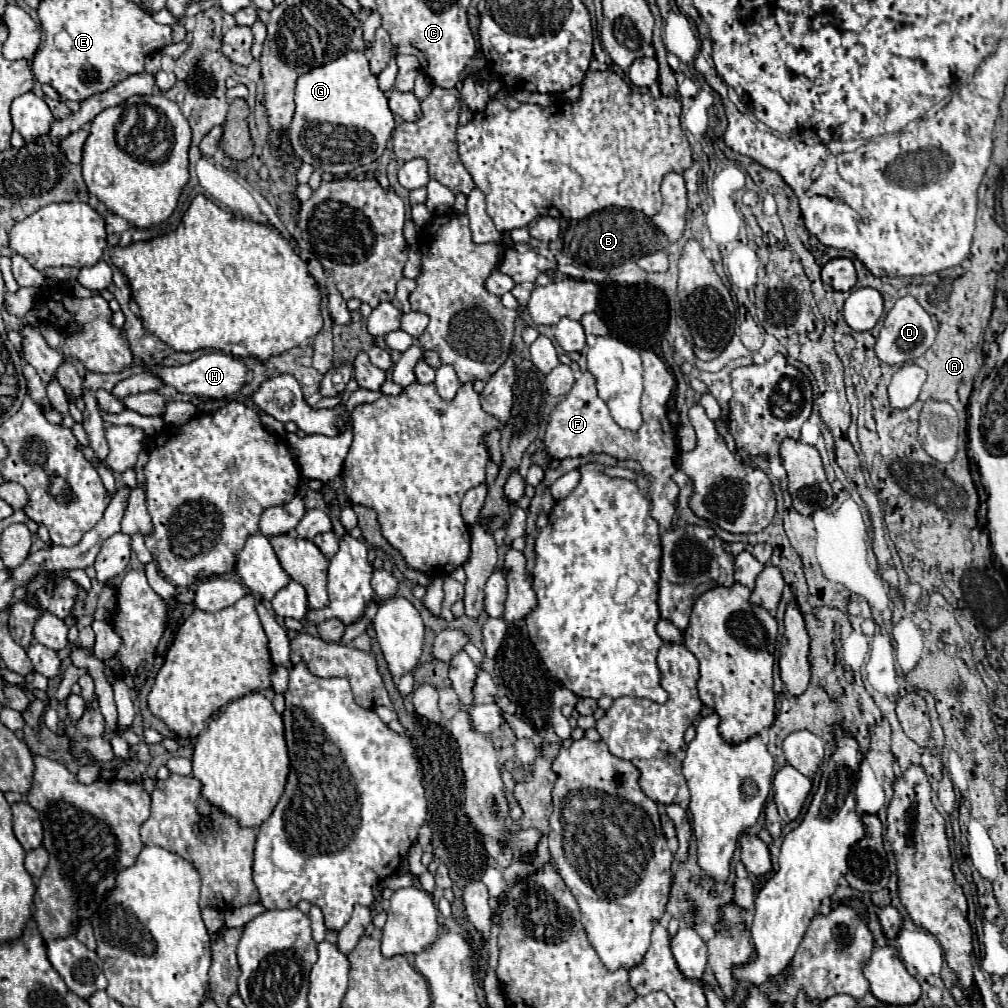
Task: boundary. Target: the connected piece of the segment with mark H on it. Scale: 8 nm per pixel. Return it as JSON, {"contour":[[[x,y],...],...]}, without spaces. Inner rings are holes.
{"contour":[[[207,353],[179,367],[151,367],[151,369],[161,377],[165,385],[175,387],[179,393],[191,393],[197,397],[211,397],[211,399],[225,399],[241,391],[245,387],[245,377],[249,375],[249,367],[243,361],[225,353]]]}

